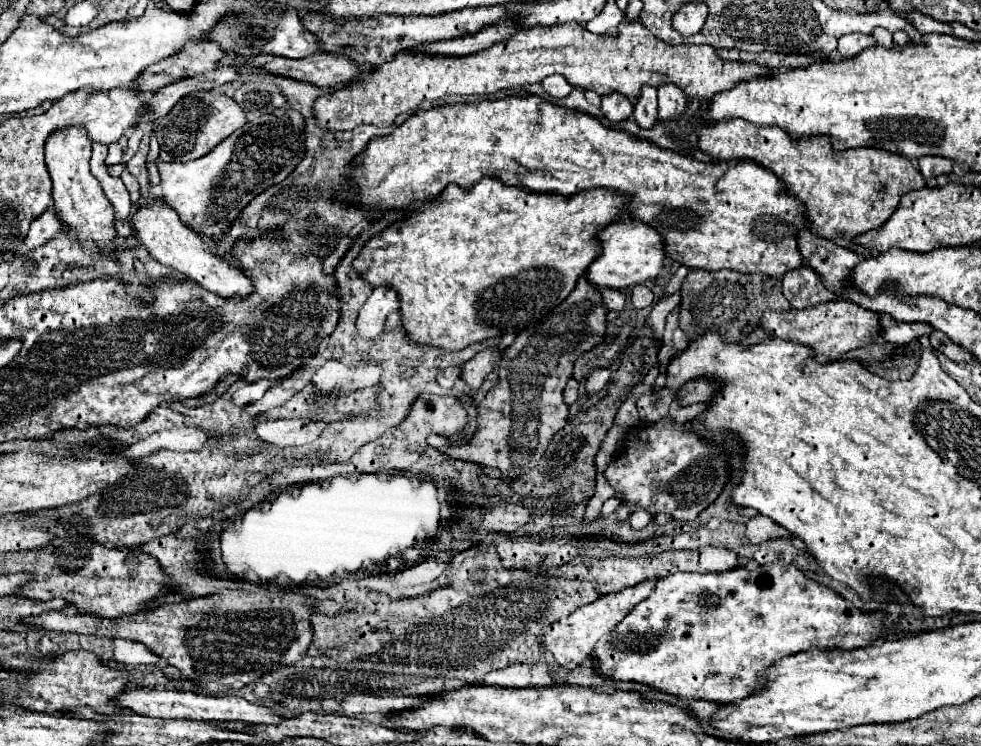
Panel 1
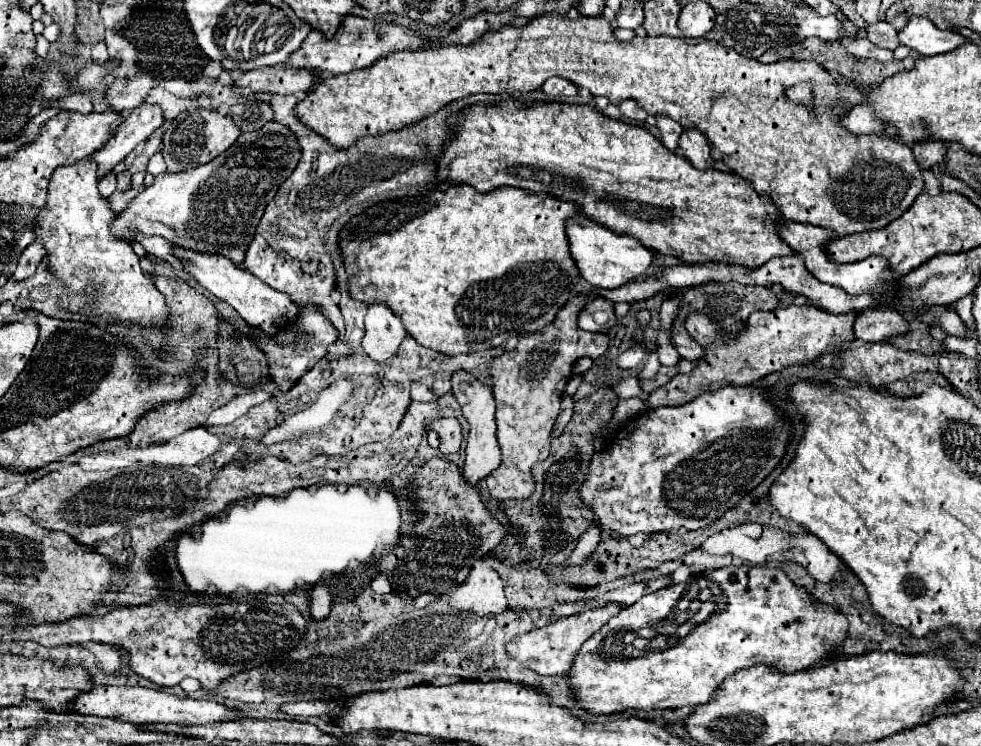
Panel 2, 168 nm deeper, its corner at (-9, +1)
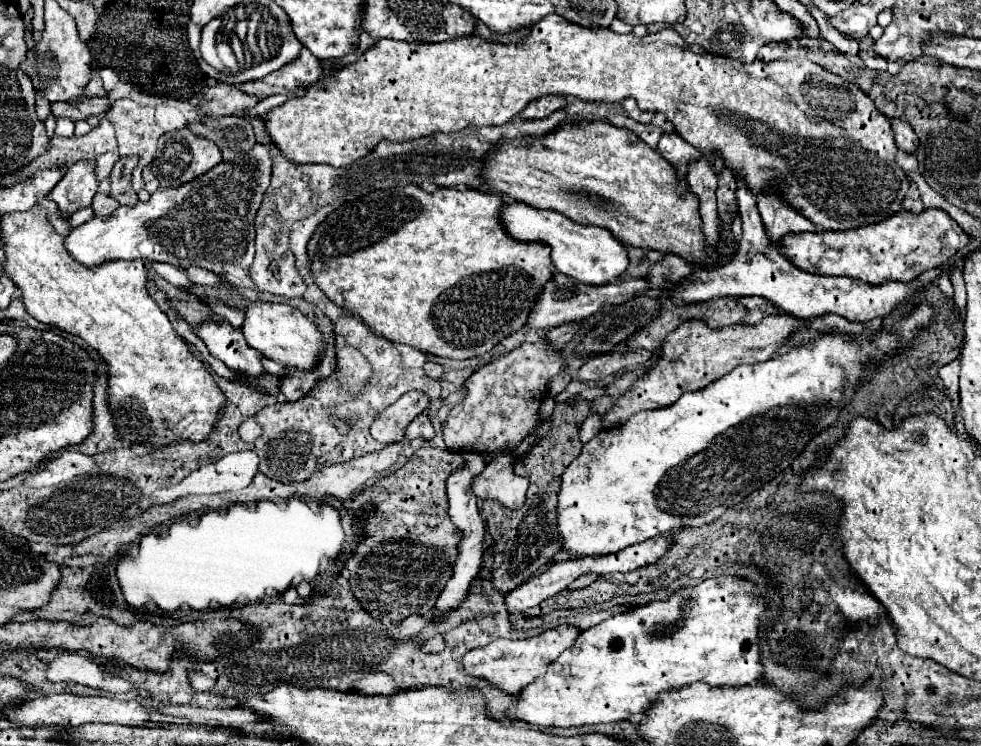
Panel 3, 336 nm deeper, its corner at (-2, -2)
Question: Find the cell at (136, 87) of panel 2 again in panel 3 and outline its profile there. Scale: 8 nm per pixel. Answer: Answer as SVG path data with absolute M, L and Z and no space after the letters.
M79 98L73 102L55 102L51 104L51 114L55 118L69 118L73 122L77 120L85 120L89 116L97 116L103 114L109 108L111 100L109 98Z

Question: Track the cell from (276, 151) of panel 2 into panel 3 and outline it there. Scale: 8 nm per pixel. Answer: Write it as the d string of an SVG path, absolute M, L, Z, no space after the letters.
M255 144L251 156L247 160L241 160L237 164L217 164L211 172L205 172L199 176L199 180L193 180L191 184L185 184L181 188L165 188L157 190L149 202L139 202L137 206L119 206L115 212L103 218L91 218L85 224L73 228L69 236L65 238L65 250L71 258L75 258L79 264L87 268L95 268L99 264L111 262L111 260L151 260L151 262L167 262L179 268L187 266L201 266L205 270L215 272L217 276L225 276L229 284L233 284L237 290L251 288L255 290L255 284L249 276L249 266L255 256L255 214L261 206L263 194L271 180L271 158L269 148L263 144Z

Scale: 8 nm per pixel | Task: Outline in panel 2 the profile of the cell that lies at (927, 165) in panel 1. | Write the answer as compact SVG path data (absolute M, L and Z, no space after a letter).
M924 141L924 143L916 143L912 147L914 157L920 165L920 169L932 169L934 165L940 165L946 157L946 147L942 141Z

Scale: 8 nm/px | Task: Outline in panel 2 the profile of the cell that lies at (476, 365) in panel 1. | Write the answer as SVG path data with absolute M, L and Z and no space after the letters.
M456 371L452 375L452 393L458 399L464 417L470 423L470 435L466 445L466 461L464 461L464 479L472 485L488 477L500 465L500 447L496 443L496 423L494 423L494 397L492 389L480 383L468 371Z

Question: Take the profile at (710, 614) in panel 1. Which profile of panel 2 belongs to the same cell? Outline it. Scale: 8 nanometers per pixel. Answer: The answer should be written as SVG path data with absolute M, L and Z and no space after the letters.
M724 567L718 571L708 571L708 573L700 573L694 575L692 579L688 579L686 583L676 583L676 585L668 585L662 587L650 595L644 595L640 601L636 601L634 605L626 607L618 617L610 619L594 637L590 637L582 649L578 651L578 659L574 661L568 677L574 685L574 693L576 697L582 699L582 707L592 711L592 713L618 713L618 711L626 711L626 709L676 709L676 707L686 707L686 705L704 705L706 701L710 701L714 697L714 693L718 691L720 683L724 679L728 679L730 675L734 675L738 669L756 665L756 663L766 663L766 665L778 665L778 669L786 671L786 673L794 673L800 669L808 669L808 667L816 667L824 661L828 661L834 653L836 647L842 645L842 641L846 639L848 633L848 619L846 615L836 609L834 605L822 605L820 601L816 601L806 587L796 585L786 573L784 569L776 567Z

